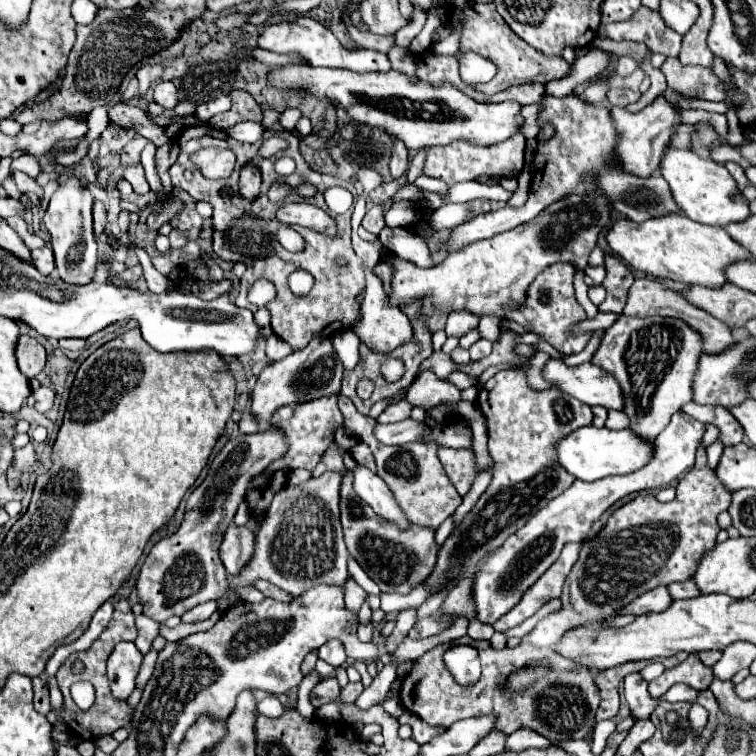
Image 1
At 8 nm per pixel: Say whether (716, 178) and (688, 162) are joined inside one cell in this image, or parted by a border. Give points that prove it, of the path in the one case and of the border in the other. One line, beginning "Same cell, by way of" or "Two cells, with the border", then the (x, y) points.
Same cell, by way of (701, 175)

